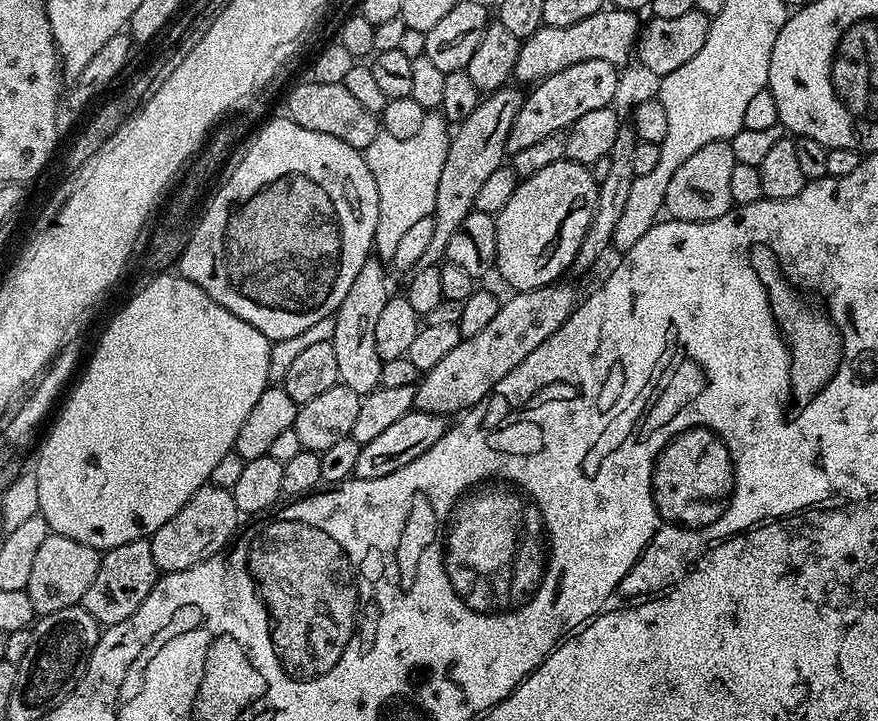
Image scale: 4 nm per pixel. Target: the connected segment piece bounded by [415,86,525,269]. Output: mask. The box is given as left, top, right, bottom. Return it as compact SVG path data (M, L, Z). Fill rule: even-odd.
M505 86L499 88L497 92L487 93L474 110L474 114L470 114L470 118L463 120L455 129L438 181L432 215L435 222L434 233L415 269L425 269L430 265L439 265L443 261L451 235L461 225L462 219L466 218L466 214L475 207L478 190L482 188L487 178L494 174L494 170L503 165L506 158L505 142L509 136L510 126L514 126L514 118L524 104L525 93L519 87L516 88Z

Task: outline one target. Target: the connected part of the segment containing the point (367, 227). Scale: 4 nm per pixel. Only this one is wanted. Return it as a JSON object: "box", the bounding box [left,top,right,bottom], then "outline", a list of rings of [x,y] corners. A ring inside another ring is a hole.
{"box":[179,118,378,342],"outline":[[[281,118],[270,121],[253,138],[236,169],[202,212],[180,253],[179,275],[197,284],[218,306],[257,328],[269,342],[275,342],[294,338],[314,322],[333,315],[346,298],[346,290],[373,251],[378,187],[361,149]]]}

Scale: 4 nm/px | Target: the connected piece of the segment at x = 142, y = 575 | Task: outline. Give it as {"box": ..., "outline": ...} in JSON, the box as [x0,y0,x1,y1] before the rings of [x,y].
{"box":[82,539,158,624],"outline":[[[151,539],[126,542],[126,546],[114,546],[101,555],[98,574],[90,590],[86,590],[82,606],[96,619],[97,624],[117,624],[130,618],[130,614],[134,614],[134,610],[146,602],[146,594],[150,594],[157,579],[158,569],[154,562]]]}

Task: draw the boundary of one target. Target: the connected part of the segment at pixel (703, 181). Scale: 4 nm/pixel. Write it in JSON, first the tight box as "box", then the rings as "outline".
{"box":[664,140,736,222],"outline":[[[726,140],[710,142],[702,146],[674,170],[674,178],[670,178],[670,186],[666,186],[666,198],[664,199],[664,212],[671,219],[685,220],[686,222],[706,222],[714,218],[722,218],[733,208],[730,198],[730,177],[736,159],[731,143]]]}

